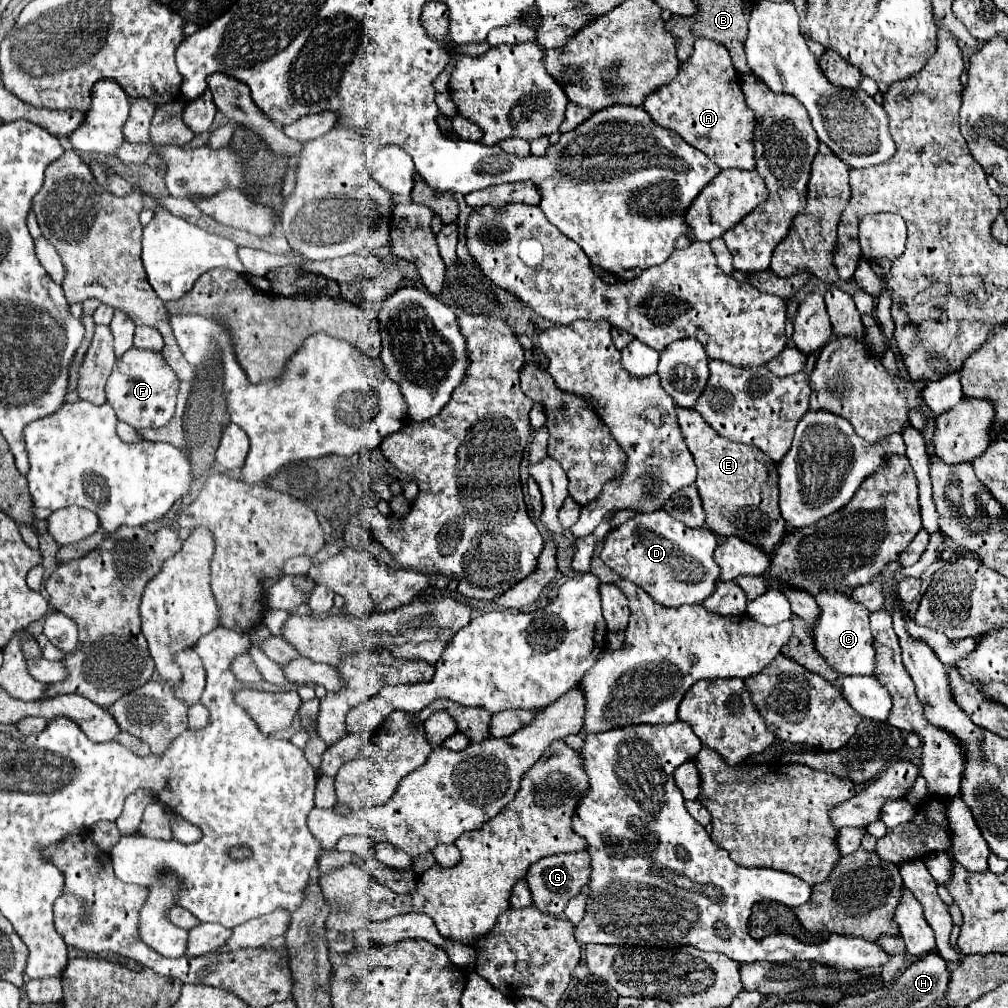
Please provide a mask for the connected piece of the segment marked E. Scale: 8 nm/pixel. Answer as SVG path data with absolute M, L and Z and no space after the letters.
M676 407L676 411L682 435L698 467L696 487L706 511L706 527L718 537L738 537L766 553L774 551L788 529L778 509L776 463L754 445L722 439L698 411L682 407Z

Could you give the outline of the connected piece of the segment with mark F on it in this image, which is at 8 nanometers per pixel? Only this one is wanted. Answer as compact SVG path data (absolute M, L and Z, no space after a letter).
M132 347L116 361L106 383L106 397L120 421L132 425L134 429L154 429L164 427L174 417L178 387L180 379L164 361L160 351Z

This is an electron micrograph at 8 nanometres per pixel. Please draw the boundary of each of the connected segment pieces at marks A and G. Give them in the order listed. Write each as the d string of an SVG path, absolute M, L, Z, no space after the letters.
M698 39L694 53L686 63L680 63L678 77L662 85L654 95L646 97L644 109L666 129L680 133L692 147L706 153L720 169L754 169L754 129L758 125L754 111L748 107L740 75L736 73L726 47L720 43Z
M582 851L582 853L562 853L562 855L552 855L552 857L544 857L538 863L534 863L528 869L526 881L530 885L532 891L532 899L534 905L550 915L560 915L566 907L566 903L578 895L582 891L582 887L588 883L590 879L590 853Z

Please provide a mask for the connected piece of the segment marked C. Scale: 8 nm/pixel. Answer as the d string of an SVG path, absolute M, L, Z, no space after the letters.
M818 593L820 619L812 627L816 649L840 675L874 675L876 673L876 649L868 627L868 611L854 603L848 593Z

